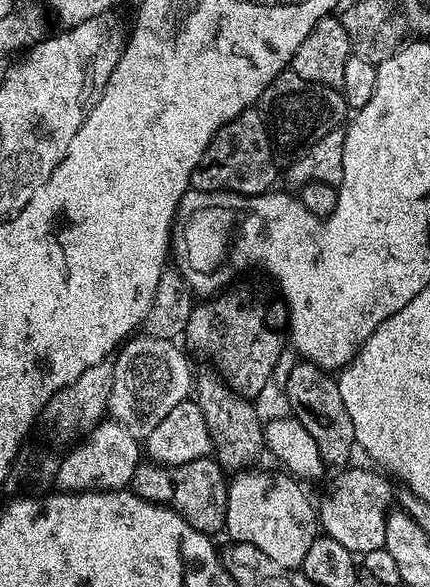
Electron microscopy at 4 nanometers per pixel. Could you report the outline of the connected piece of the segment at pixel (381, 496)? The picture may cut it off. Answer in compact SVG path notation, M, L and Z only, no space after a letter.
M370 468L340 469L326 486L326 493L317 500L316 514L324 535L344 545L356 556L384 549L385 524L390 502L394 501L395 490L391 481L380 471Z

